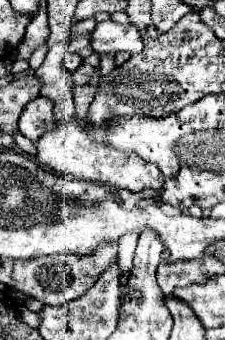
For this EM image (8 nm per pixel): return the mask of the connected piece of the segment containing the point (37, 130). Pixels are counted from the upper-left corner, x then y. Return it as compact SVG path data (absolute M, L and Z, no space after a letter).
M44 96L34 98L34 102L30 102L30 106L26 106L26 110L22 112L22 118L18 120L18 130L30 140L38 140L46 132L54 132L56 126L58 124L54 120L52 102Z

